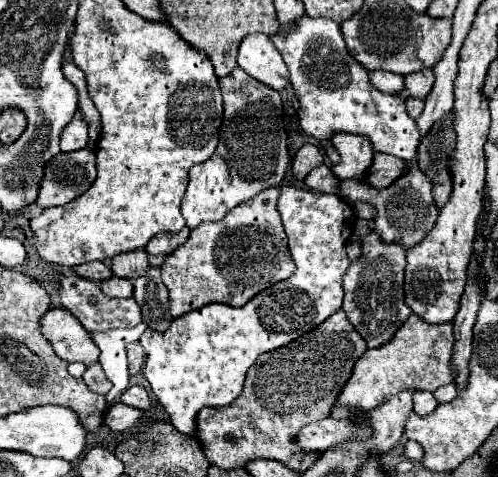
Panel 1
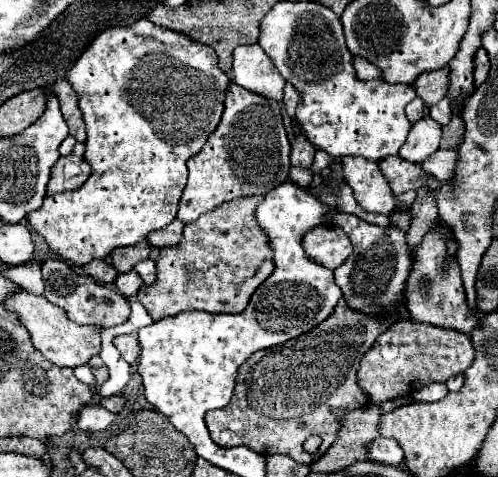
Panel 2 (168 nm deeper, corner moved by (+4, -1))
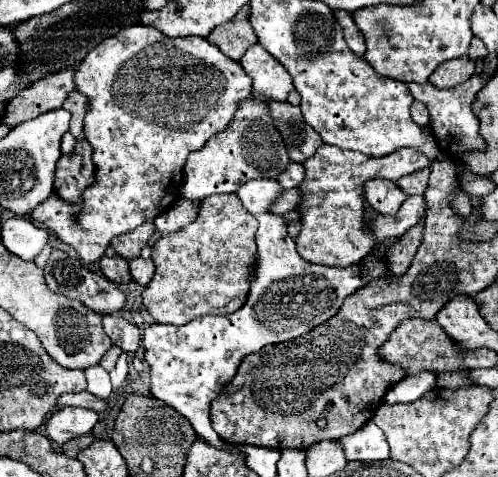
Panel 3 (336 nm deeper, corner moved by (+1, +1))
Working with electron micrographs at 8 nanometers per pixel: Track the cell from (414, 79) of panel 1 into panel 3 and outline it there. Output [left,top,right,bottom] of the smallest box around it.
[430,55,476,89]

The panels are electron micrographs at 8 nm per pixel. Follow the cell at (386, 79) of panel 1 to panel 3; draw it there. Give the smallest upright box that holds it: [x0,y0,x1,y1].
[336,13,366,57]

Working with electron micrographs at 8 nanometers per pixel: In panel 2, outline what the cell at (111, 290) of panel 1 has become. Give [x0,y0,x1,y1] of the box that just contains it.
[115,271,141,297]

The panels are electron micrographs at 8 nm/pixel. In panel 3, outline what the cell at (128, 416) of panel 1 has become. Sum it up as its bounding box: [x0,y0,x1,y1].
[46,407,98,445]

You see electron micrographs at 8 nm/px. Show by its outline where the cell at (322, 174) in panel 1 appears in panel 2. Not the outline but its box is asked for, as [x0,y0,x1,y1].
[289,167,313,187]

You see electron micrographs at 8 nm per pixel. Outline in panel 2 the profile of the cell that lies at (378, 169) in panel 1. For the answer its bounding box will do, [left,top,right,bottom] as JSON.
[379,157,439,195]

